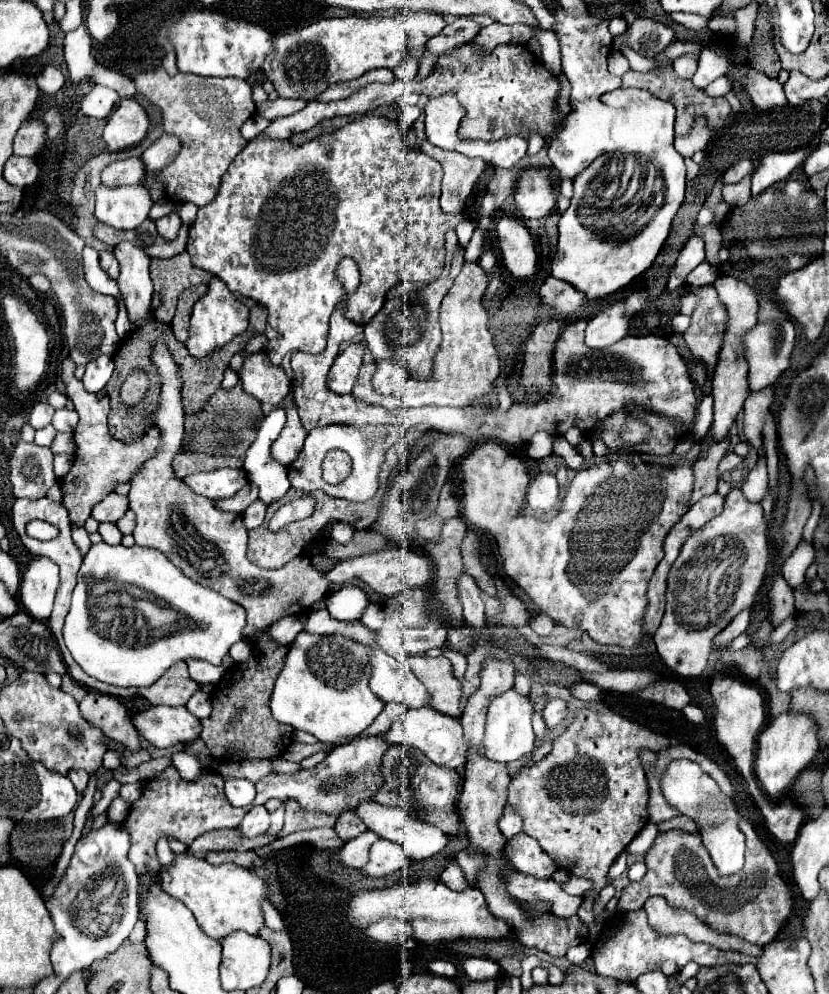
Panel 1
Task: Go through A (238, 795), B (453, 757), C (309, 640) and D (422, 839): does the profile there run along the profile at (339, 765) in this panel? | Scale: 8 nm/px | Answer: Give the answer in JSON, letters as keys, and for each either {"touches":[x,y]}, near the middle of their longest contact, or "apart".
{"A":{"touches":[254,795]},"B":{"touches":[384,739]},"C":{"touches":[346,740]},"D":{"touches":[359,802]}}

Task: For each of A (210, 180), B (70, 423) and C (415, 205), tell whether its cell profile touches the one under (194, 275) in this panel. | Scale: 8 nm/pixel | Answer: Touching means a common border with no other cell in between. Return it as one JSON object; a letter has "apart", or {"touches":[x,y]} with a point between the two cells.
{"A":"apart","B":"apart","C":{"touches":[197,266]}}

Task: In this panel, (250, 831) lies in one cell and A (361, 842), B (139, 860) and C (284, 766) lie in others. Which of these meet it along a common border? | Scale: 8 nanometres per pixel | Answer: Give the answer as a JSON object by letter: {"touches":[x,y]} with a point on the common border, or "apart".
{"A":"apart","B":{"touches":[243,818]},"C":"apart"}

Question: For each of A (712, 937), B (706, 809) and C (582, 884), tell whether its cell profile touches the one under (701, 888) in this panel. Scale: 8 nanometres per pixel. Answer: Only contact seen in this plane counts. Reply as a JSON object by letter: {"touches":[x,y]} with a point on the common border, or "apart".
{"A":{"touches":[702,920]},"B":{"touches":[710,855]},"C":"apart"}

